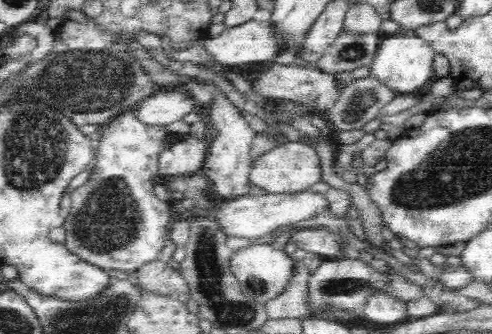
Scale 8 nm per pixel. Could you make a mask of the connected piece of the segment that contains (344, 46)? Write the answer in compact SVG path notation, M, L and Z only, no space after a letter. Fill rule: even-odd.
M343 29L314 67L330 74L351 72L358 67L371 67L381 43L378 34L379 32L356 35L344 32Z

